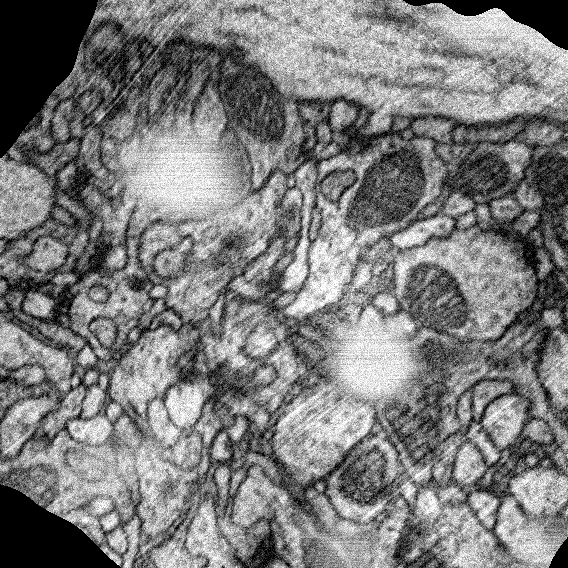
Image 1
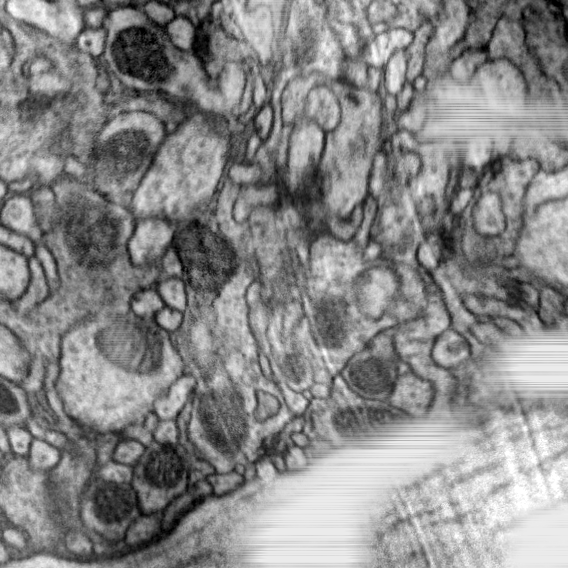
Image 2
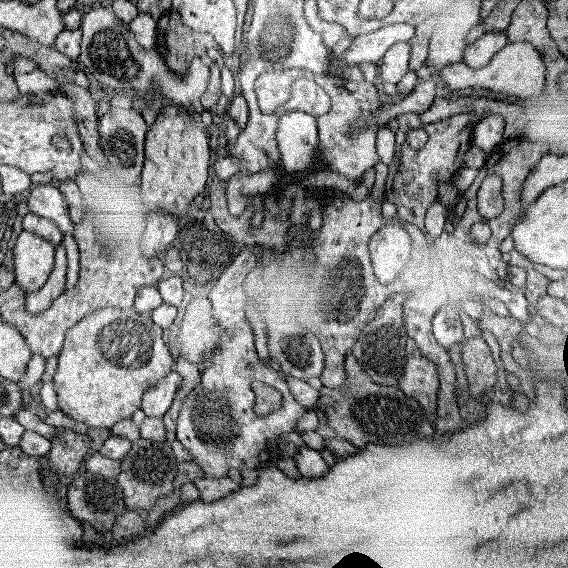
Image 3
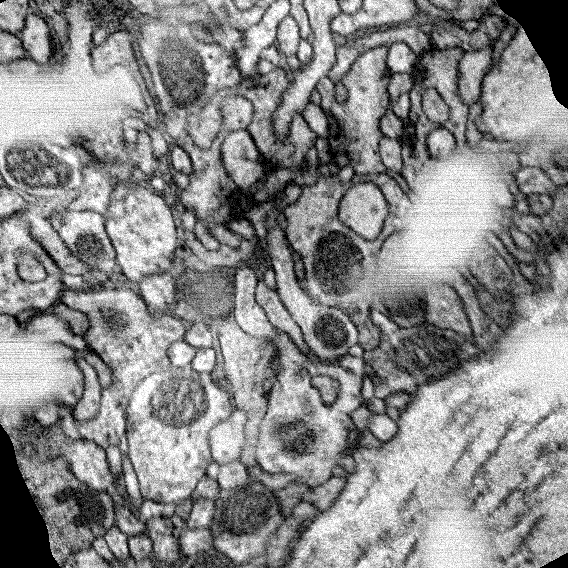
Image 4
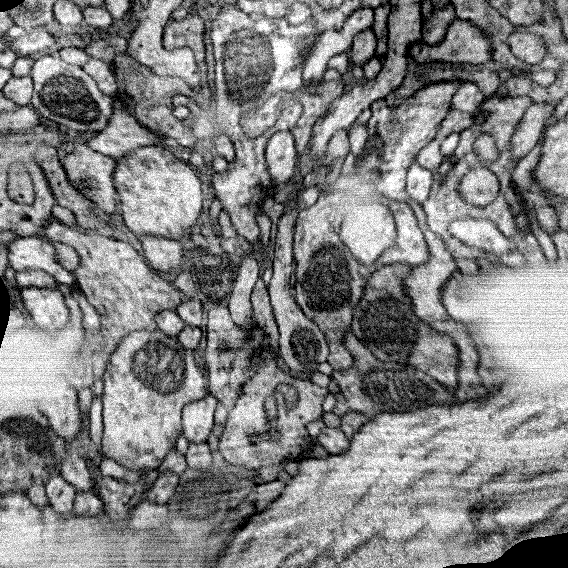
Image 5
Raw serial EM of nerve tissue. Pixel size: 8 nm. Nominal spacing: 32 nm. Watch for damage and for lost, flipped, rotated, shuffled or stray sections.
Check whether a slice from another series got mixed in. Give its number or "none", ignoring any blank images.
none

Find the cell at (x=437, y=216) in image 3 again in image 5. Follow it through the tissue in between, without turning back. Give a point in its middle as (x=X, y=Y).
(x=419, y=181)

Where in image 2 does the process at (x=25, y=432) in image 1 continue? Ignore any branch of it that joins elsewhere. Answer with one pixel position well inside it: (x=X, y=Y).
(x=450, y=27)

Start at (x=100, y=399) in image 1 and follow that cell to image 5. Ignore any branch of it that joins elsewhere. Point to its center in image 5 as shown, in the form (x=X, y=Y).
(x=365, y=43)

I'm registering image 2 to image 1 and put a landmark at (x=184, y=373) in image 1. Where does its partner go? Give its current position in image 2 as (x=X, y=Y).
(x=310, y=177)

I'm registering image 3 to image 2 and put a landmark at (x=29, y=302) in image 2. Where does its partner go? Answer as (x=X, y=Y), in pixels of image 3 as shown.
(x=44, y=296)

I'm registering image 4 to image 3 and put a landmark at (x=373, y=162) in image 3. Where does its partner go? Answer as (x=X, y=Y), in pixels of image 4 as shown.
(x=310, y=142)

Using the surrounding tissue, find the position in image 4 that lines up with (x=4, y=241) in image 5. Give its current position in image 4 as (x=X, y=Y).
(x=22, y=322)

